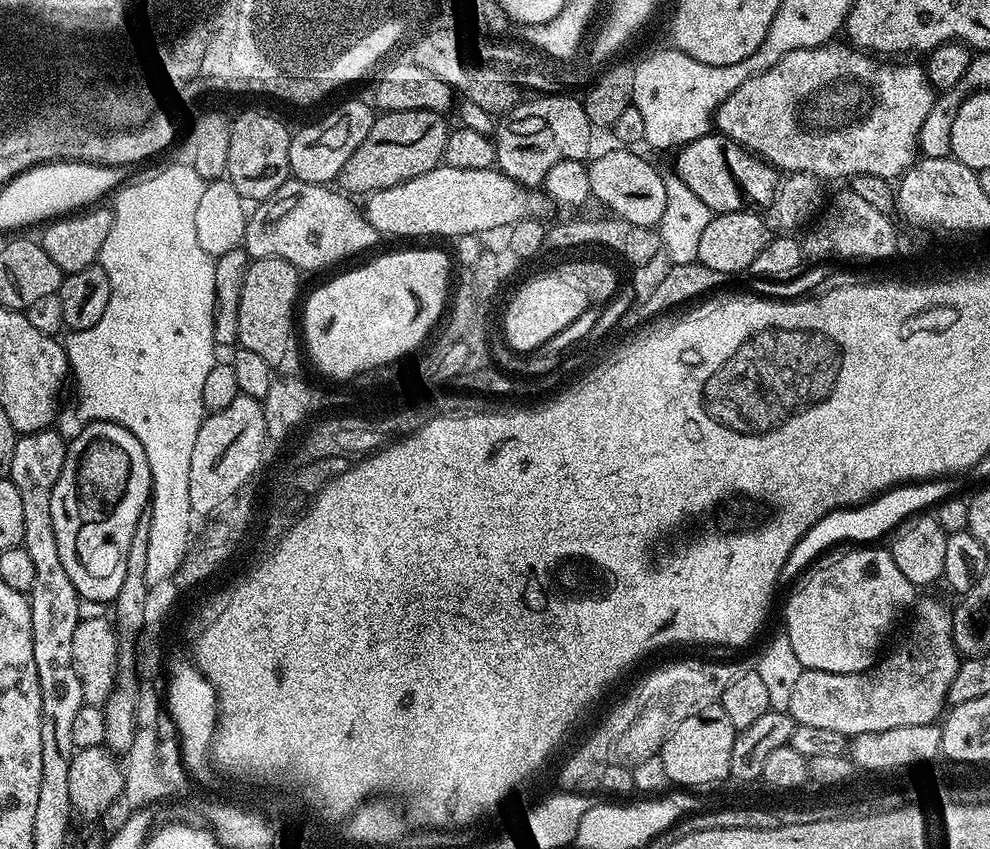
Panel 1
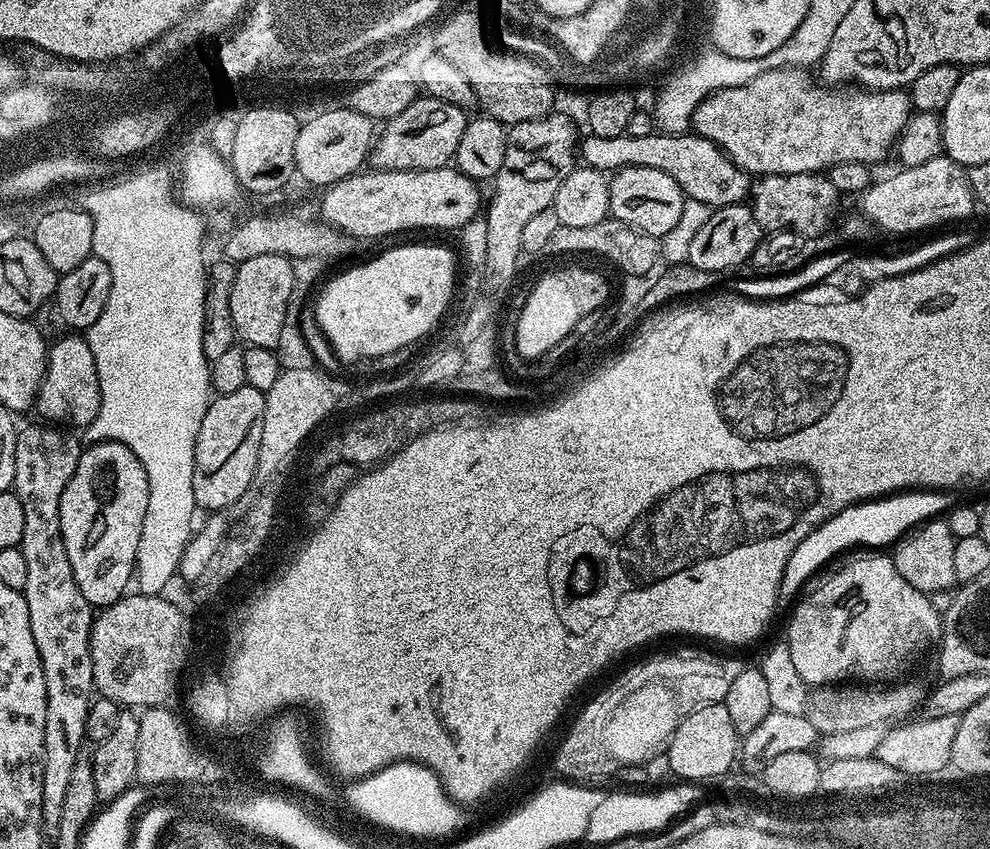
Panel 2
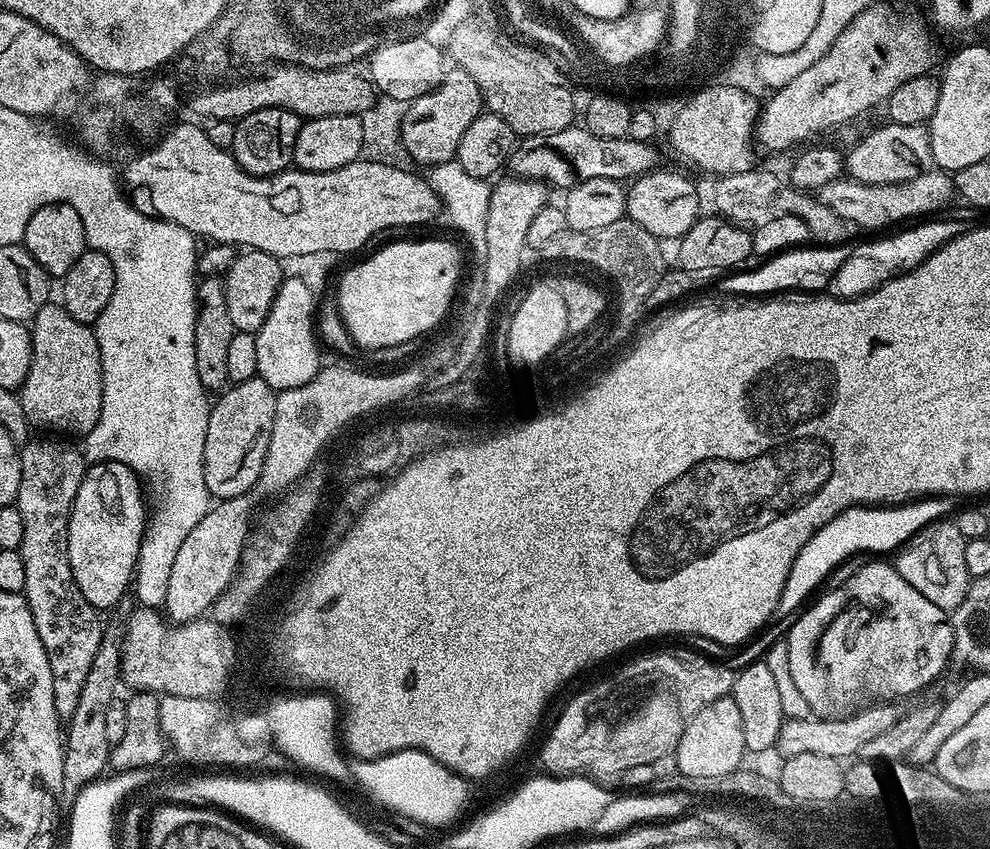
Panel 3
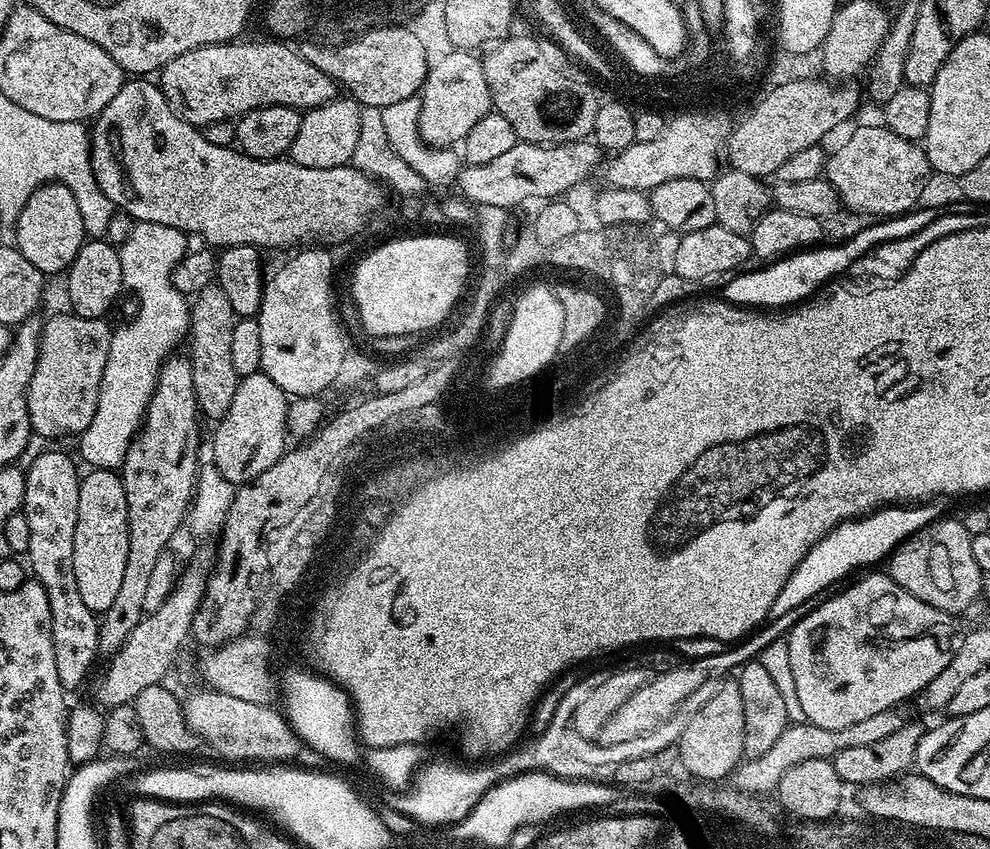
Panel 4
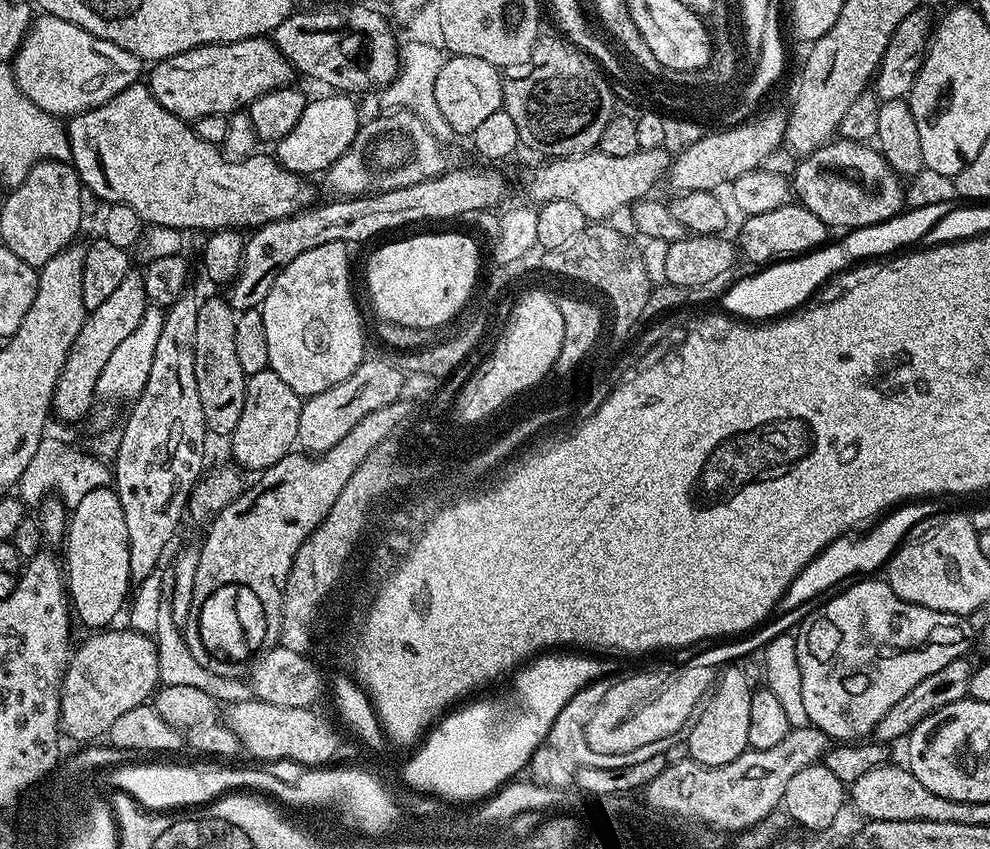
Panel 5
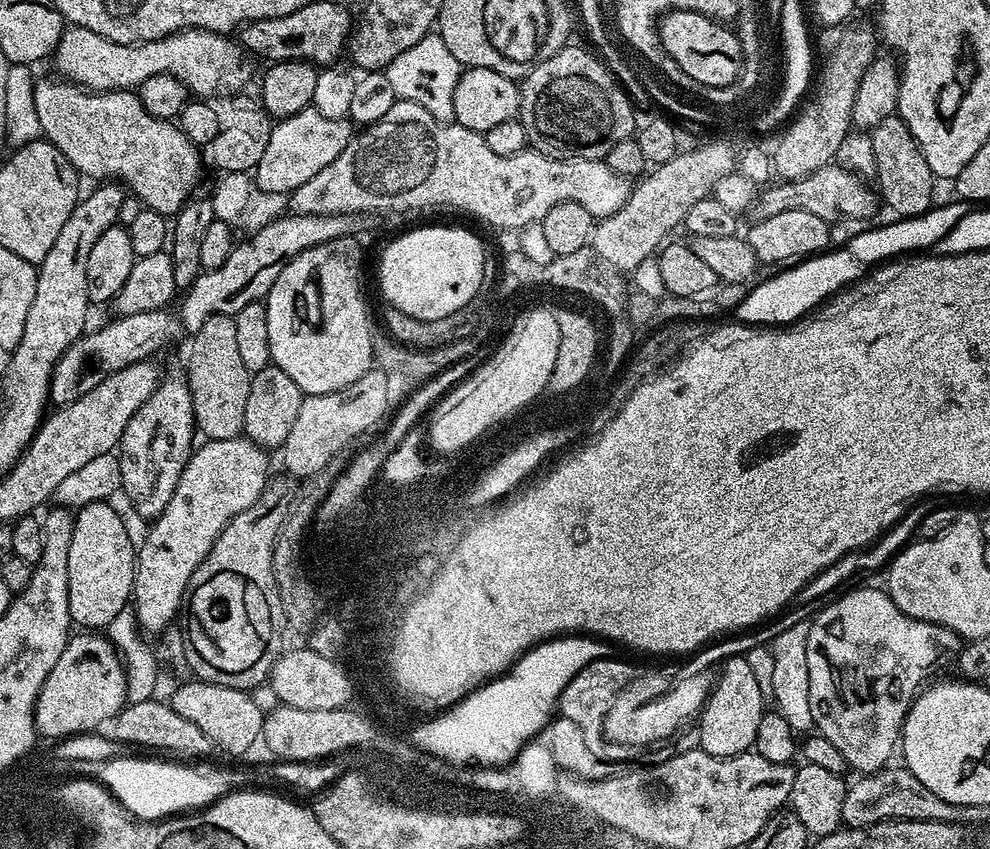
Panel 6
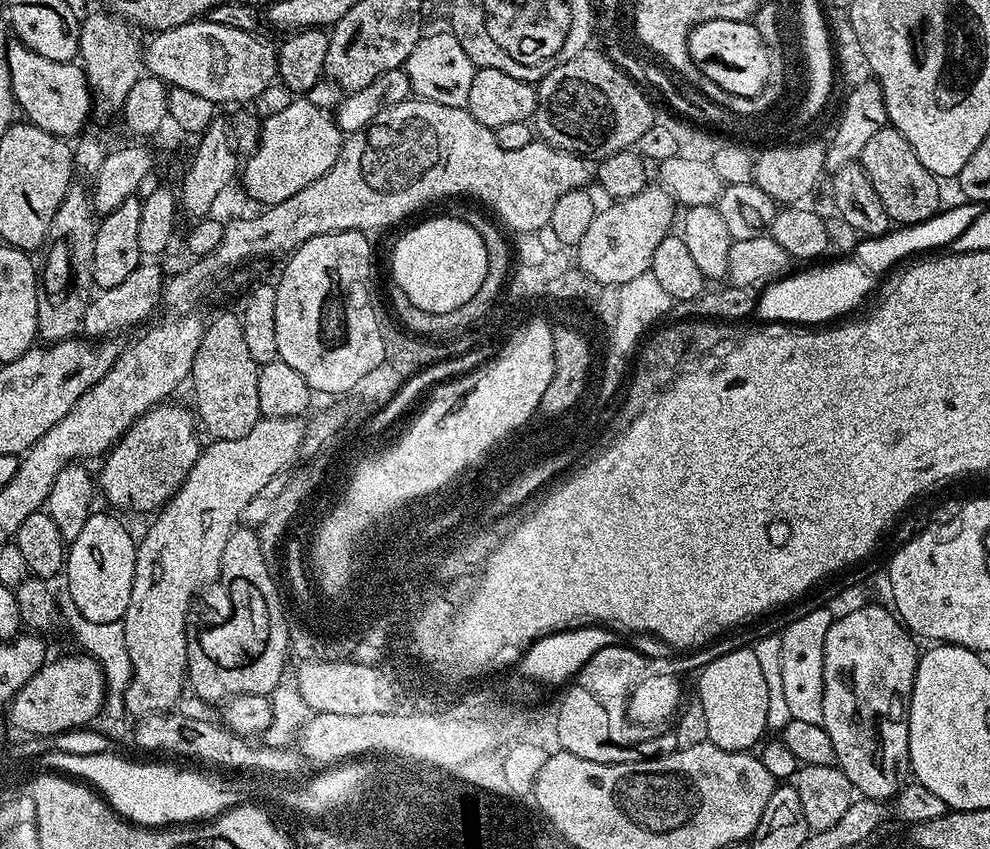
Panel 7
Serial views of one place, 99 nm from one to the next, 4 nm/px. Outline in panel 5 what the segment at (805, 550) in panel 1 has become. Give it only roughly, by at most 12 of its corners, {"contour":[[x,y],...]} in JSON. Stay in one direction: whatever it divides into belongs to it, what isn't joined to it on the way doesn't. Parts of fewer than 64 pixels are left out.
{"contour":[[941,501],[904,504],[866,535],[840,537],[796,576],[777,604],[794,610],[848,576],[883,567]]}

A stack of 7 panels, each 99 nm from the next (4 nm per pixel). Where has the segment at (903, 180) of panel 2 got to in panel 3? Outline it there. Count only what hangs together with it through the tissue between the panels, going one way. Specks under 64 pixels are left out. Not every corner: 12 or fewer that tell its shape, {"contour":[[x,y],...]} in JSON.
{"contour":[[929,170],[901,184],[851,178],[818,189],[846,222],[888,230],[931,217],[953,177]]}

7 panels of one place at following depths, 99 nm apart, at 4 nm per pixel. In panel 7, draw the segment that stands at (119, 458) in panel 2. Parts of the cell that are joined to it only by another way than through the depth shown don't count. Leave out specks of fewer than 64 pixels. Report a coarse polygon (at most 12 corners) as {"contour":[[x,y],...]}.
{"contour":[[86,518],[66,552],[68,597],[90,622],[123,621],[137,541]]}

